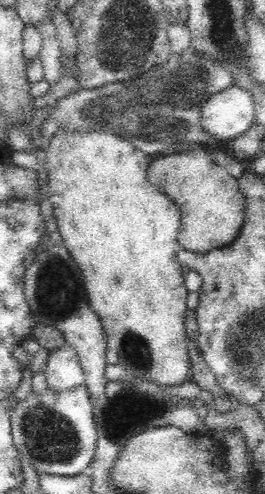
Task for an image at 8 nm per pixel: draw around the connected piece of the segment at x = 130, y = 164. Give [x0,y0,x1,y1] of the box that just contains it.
[40,129,194,386]

